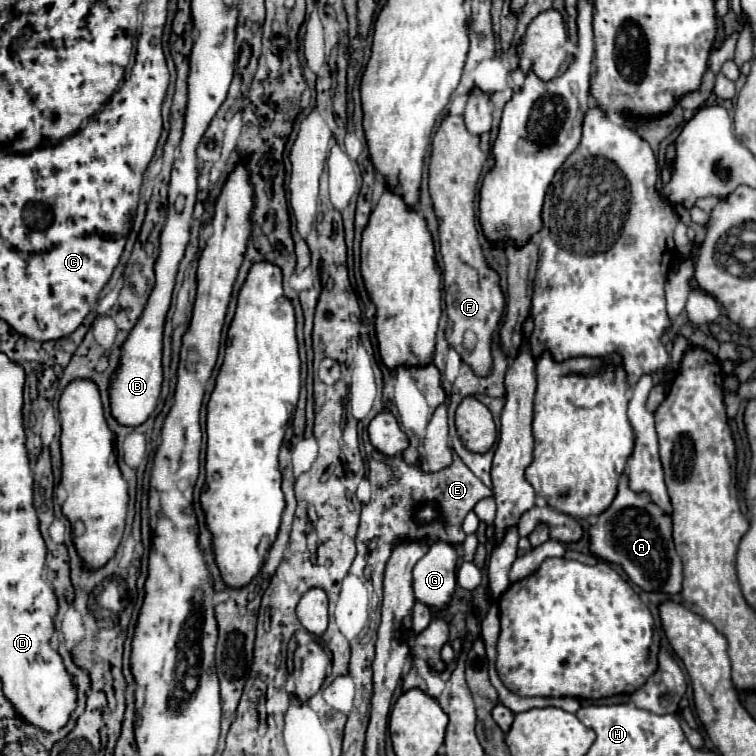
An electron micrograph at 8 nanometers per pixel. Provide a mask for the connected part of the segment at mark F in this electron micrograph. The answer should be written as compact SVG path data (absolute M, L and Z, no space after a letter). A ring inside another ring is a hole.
M447 114L435 136L433 136L433 152L431 152L431 164L429 164L429 192L431 192L431 200L435 206L435 214L441 220L439 224L439 240L441 240L441 256L443 256L443 296L445 296L445 308L447 308L447 330L445 330L445 338L447 342L459 352L459 356L463 358L463 362L467 362L475 374L489 374L491 370L491 338L493 332L501 320L503 308L505 308L505 298L503 292L499 288L499 276L487 268L483 254L481 254L481 244L479 244L479 232L475 226L475 210L473 210L473 202L475 202L475 188L485 164L485 152L481 150L481 138L475 134L469 134L469 130L463 124L463 116L453 116ZM467 330L473 330L477 334L477 344L473 350L467 350L463 346L463 334Z

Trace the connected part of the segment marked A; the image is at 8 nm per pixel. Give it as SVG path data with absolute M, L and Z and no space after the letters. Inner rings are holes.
M621 476L613 504L599 514L589 534L591 552L607 562L621 564L629 578L643 590L663 590L667 594L677 594L681 590L683 566L673 546L671 518L665 516L663 510L649 500L649 496L629 490L627 476Z

